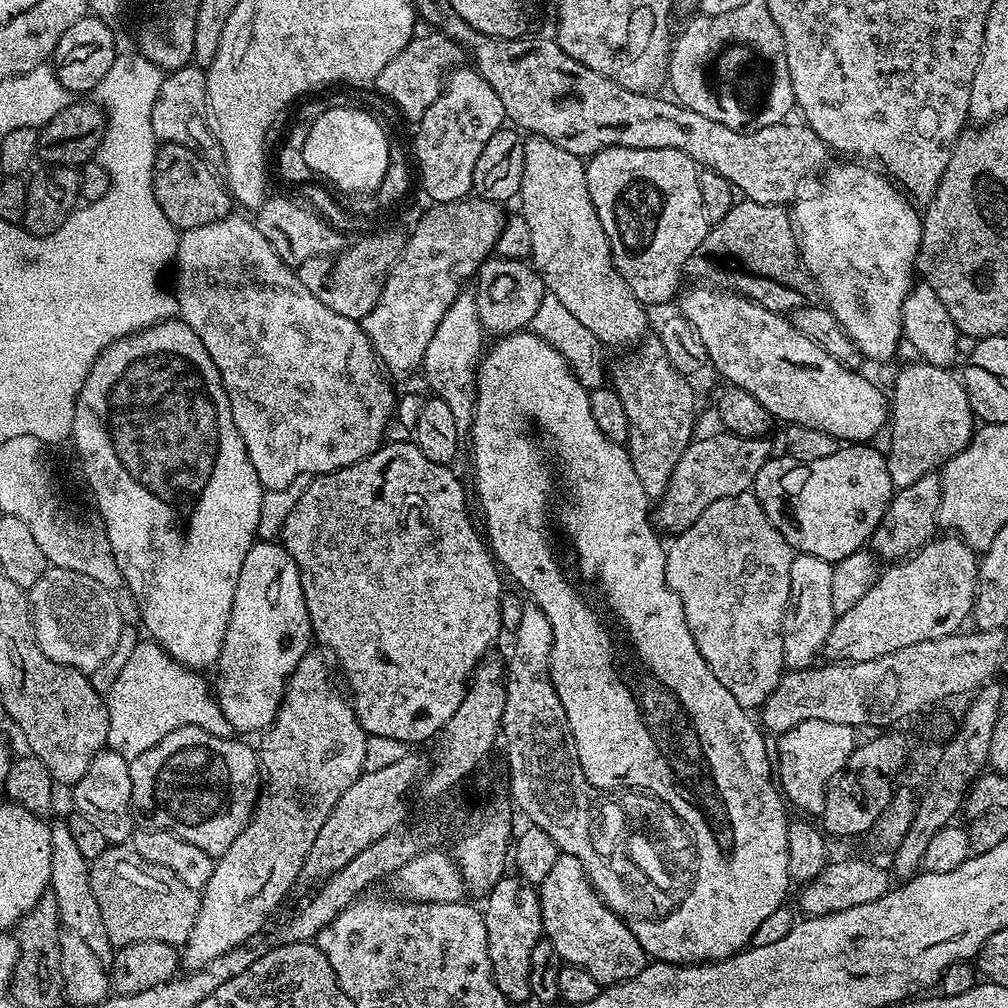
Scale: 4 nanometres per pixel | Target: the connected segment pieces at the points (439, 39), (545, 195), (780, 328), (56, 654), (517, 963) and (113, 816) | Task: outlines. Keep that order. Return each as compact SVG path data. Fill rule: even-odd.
M432 30L429 36L417 35L402 49L378 74L374 82L377 88L388 100L393 100L400 107L400 112L406 119L418 122L430 110L430 106L438 99L446 87L446 77L461 63L465 49L445 36L439 30Z
M529 135L524 142L524 177L520 183L519 200L519 215L524 217L526 226L530 226L530 260L544 280L545 289L558 298L558 302L562 302L562 306L566 306L566 310L570 310L570 314L574 314L574 318L578 318L578 322L582 322L582 326L586 326L601 345L624 350L641 343L648 328L649 309L640 303L634 290L626 286L626 278L622 278L616 269L606 230L602 230L602 222L598 222L598 214L590 198L585 161L570 154L570 150L562 150L562 146L550 142L550 138Z
M696 286L700 288L692 288L688 293L685 291L679 297L678 308L679 315L686 318L686 322L690 322L690 326L694 326L694 330L698 330L698 338L702 338L702 346L706 346L706 354L708 355L708 363L714 369L717 368L725 377L727 383L732 384L736 388L746 390L746 394L754 394L754 398L758 398L758 402L762 402L762 406L766 406L766 410L777 421L784 420L785 425L801 424L802 426L814 426L814 430L826 430L826 434L836 437L841 442L872 442L880 431L885 431L886 425L890 420L890 400L884 392L872 380L867 380L863 376L863 371L855 368L847 368L842 362L838 362L830 354L826 354L826 350L822 350L822 346L818 346L818 342L814 342L810 338L806 338L806 334L802 334L802 330L798 330L792 325L791 319L787 315L771 312L762 307L761 304L755 304L752 300L748 300L741 296L739 292L729 292L715 286Z
M49 567L30 590L32 625L42 654L85 674L98 671L122 644L120 608L112 596L109 589L94 578L86 578L86 574Z
M506 874L488 891L485 900L488 901L482 904L482 911L486 922L486 942L490 950L494 982L509 1002L513 1005L520 1004L524 999L527 1001L531 997L528 973L530 954L544 936L539 891L515 875Z
M111 750L99 752L90 762L90 770L86 770L84 777L76 784L71 785L72 800L75 811L86 814L102 834L106 834L109 845L120 846L131 837L134 831L132 816L132 787L130 786L129 757Z

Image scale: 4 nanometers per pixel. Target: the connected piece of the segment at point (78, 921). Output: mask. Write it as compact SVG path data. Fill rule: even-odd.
M53 823L52 845L50 846L50 895L58 902L60 923L67 931L78 934L99 960L111 961L114 946L106 934L106 926L102 922L102 910L98 910L98 898L94 898L94 890L90 890L90 862L82 858L78 845L70 834L67 823Z

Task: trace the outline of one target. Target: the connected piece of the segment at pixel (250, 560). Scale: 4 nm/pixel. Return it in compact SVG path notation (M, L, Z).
M257 539L242 561L238 587L234 589L234 606L230 606L226 638L214 665L215 671L220 671L216 676L216 684L214 680L216 701L237 733L260 734L271 726L284 700L284 691L288 689L288 679L292 677L292 671L300 659L309 652L313 640L310 614L306 610L306 598L294 558L290 558L283 543Z

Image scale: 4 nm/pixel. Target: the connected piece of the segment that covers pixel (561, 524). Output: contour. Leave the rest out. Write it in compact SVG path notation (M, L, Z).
M521 330L501 335L497 340L500 341L483 353L476 374L476 406L472 410L470 429L472 476L476 479L476 492L480 495L480 512L488 527L486 540L499 567L507 575L509 572L521 584L519 587L527 593L531 603L537 604L550 618L554 642L548 673L562 702L562 710L566 710L570 734L574 734L574 746L578 750L578 762L582 766L585 786L596 792L599 799L612 804L611 808L620 811L622 830L617 852L621 855L622 864L634 868L656 893L659 894L662 890L666 896L676 894L676 900L670 904L670 908L662 912L630 915L622 919L634 938L638 938L638 946L642 946L644 953L653 961L681 965L725 960L744 951L757 939L756 931L783 906L788 888L790 889L786 870L786 830L790 812L774 779L770 744L768 748L761 725L748 717L751 716L749 709L742 707L735 700L734 694L730 694L730 690L726 690L726 686L722 686L722 682L714 678L710 666L706 666L706 658L702 658L684 621L682 602L678 594L668 588L664 557L666 544L665 541L660 541L661 533L654 527L654 520L650 515L650 498L642 490L642 482L638 482L638 474L634 472L627 447L610 442L610 438L602 434L596 415L592 412L589 389L582 386L582 382L568 365L568 359L535 332Z

